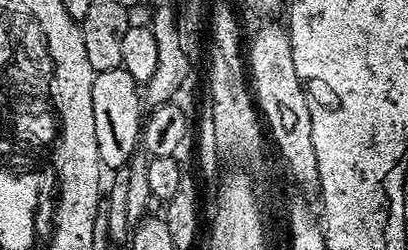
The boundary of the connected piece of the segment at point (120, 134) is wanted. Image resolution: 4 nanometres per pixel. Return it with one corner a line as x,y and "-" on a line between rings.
125,68
97,72
94,78
94,135
98,141
98,154
101,165
105,169
115,170
125,167
132,155
141,147
140,130
142,127
142,112
140,116
140,100
142,104
142,88

